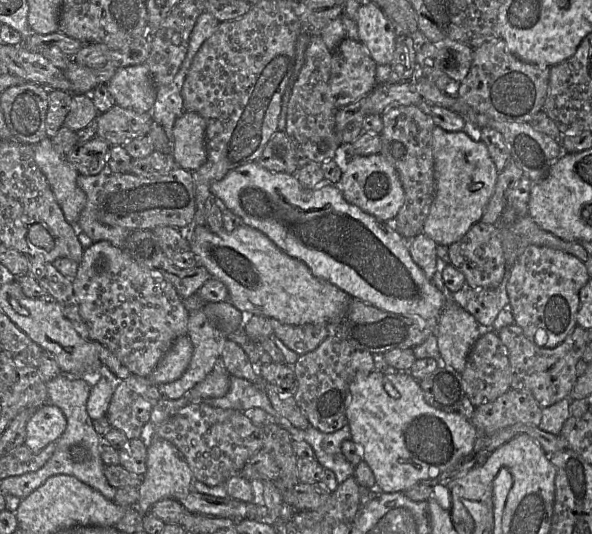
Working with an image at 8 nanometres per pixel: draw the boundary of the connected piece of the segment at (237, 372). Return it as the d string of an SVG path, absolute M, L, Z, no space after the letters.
M225 339L223 342L220 364L231 376L247 379L252 383L256 382L256 376L263 377L262 364L252 364L244 350L230 339Z

